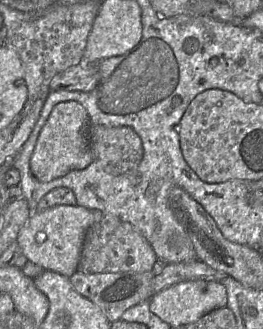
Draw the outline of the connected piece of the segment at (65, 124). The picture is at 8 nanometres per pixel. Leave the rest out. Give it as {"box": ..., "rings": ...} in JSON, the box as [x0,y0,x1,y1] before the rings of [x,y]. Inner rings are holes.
{"box":[30,101,93,182],"rings":[[[76,101],[60,102],[54,106],[37,139],[30,159],[32,174],[41,182],[50,182],[73,170],[82,170],[93,160],[88,137],[89,116]]]}

